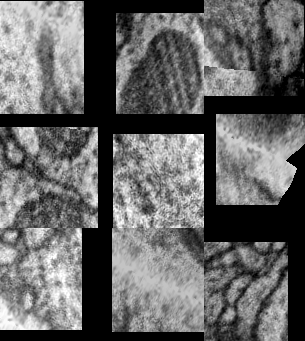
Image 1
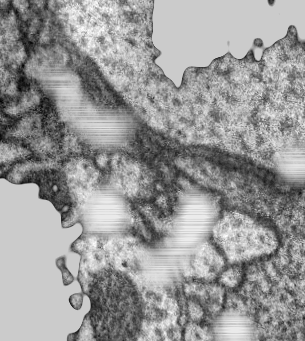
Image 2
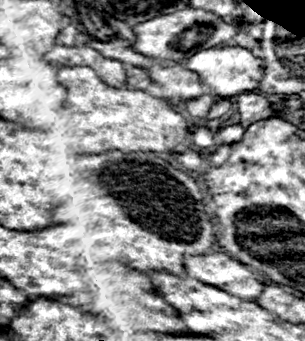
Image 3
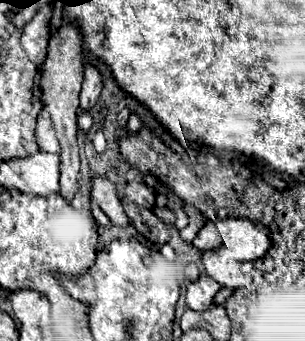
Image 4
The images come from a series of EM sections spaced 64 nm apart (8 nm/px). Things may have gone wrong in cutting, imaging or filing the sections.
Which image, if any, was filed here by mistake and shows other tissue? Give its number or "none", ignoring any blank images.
3

